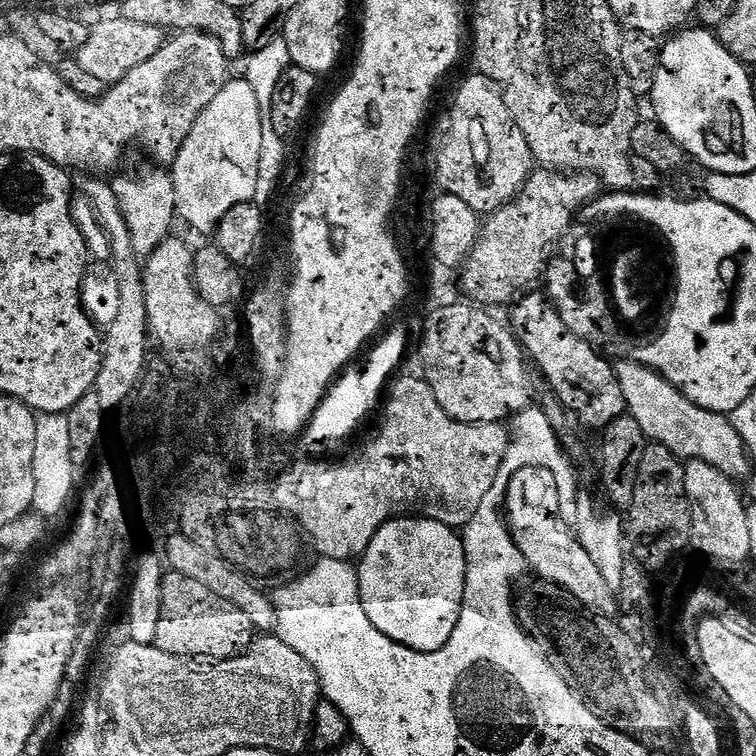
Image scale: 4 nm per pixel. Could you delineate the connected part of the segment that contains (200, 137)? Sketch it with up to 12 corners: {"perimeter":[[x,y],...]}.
{"perimeter":[[244,78],[170,165],[179,219],[212,234],[258,185],[262,114]]}

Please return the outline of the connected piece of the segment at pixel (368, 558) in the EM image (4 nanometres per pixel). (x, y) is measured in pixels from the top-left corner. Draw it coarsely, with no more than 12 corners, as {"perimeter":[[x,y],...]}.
{"perimeter":[[386,522],[359,557],[366,618],[415,652],[450,642],[464,541]]}

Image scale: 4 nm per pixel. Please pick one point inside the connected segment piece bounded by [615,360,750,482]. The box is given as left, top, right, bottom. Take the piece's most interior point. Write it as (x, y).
(668, 418)

